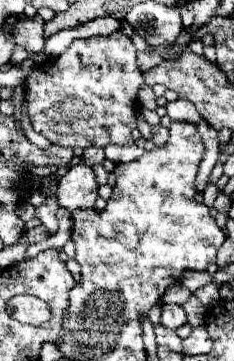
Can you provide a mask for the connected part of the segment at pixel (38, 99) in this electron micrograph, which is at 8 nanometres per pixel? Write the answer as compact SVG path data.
M115 32L109 36L91 36L75 40L61 56L49 58L47 62L35 66L35 70L25 80L25 100L29 120L35 132L45 136L55 146L69 148L103 148L107 144L131 146L131 132L137 126L135 122L135 100L137 90L143 84L143 76L139 80L135 72L141 72L135 64L135 46L123 32Z

